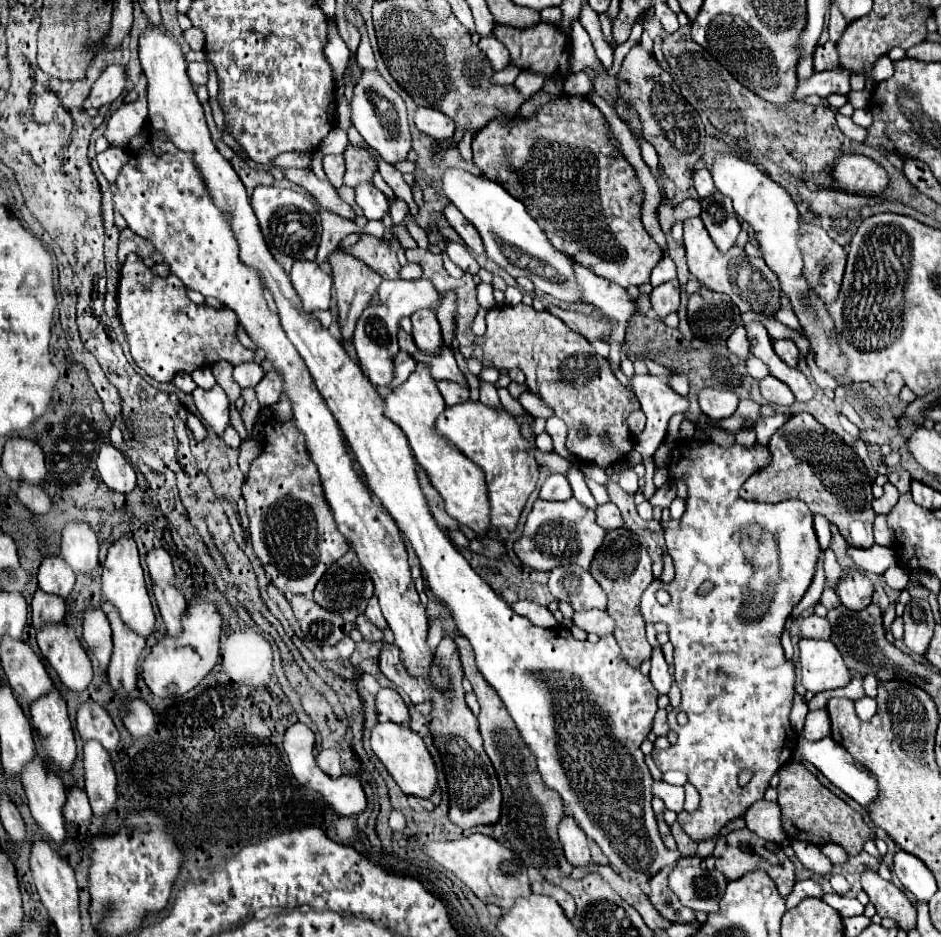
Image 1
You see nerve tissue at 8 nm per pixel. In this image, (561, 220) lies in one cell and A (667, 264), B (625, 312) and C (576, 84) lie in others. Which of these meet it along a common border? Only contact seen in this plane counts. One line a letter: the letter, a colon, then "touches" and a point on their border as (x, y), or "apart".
A: touches (654, 267)
B: touches (598, 275)
C: touches (574, 96)

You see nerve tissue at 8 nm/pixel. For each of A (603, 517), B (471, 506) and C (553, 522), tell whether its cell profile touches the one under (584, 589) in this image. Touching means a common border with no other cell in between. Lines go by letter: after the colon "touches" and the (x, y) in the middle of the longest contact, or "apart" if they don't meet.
A: apart
B: apart
C: touches (570, 565)

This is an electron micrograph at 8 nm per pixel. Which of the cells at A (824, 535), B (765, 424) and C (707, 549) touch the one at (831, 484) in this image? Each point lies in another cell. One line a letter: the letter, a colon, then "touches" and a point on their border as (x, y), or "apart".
A: touches (823, 517)
B: touches (776, 430)
C: touches (770, 502)

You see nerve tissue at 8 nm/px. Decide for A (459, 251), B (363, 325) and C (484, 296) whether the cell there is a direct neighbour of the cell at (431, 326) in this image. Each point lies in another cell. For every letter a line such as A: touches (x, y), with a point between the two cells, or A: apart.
A: apart
B: touches (421, 308)
C: apart

